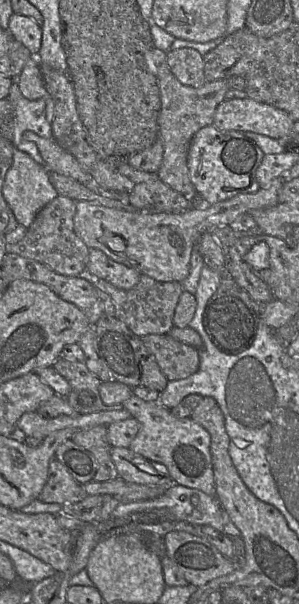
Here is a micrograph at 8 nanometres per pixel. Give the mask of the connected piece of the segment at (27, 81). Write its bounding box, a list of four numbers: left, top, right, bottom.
[17,56,54,123]

